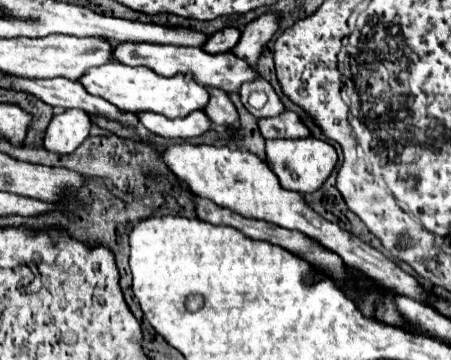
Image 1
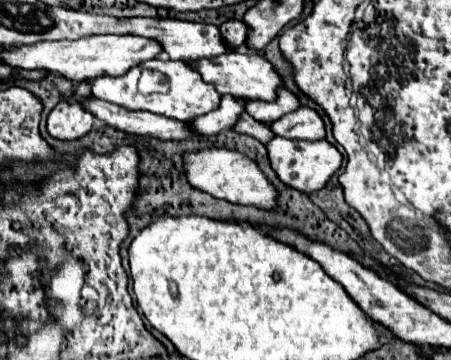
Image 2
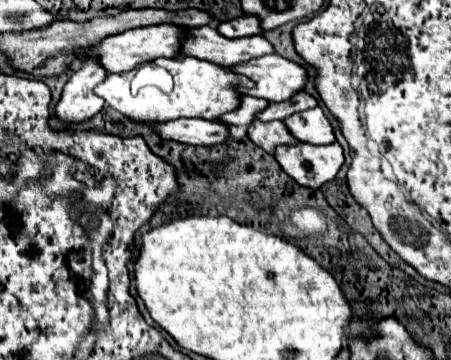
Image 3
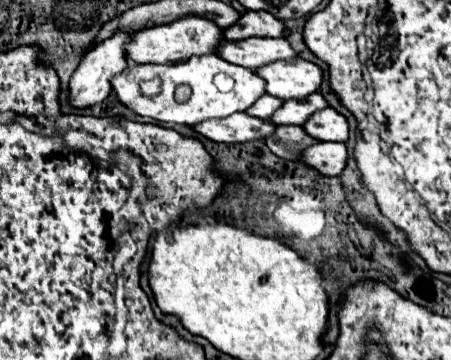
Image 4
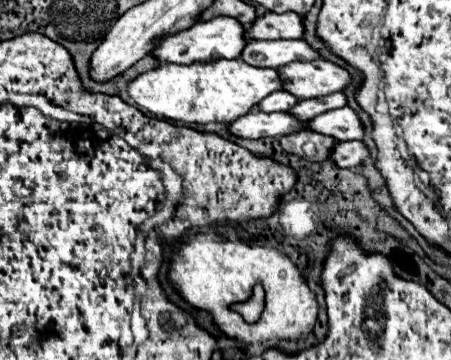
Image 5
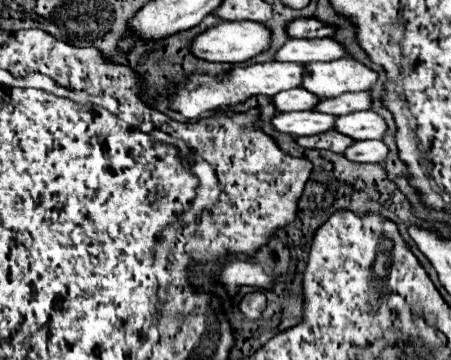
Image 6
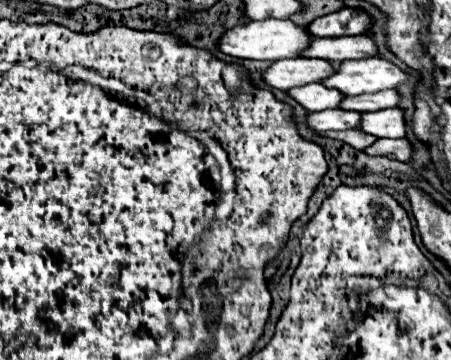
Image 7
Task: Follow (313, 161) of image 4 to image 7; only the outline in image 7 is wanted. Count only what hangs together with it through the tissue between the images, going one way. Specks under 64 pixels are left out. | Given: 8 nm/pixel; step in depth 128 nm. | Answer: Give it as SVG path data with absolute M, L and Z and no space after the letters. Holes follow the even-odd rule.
M400 138L400 140L376 140L372 146L364 148L364 152L368 156L386 156L390 160L400 160L400 162L408 162L412 156L412 146L408 144L408 140Z

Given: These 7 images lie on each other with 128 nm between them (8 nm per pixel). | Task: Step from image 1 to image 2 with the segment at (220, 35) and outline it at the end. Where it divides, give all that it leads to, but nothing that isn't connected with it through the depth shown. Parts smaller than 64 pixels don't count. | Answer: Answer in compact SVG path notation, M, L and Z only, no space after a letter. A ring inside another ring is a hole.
M228 20L220 26L220 34L224 36L224 44L232 44L232 48L240 48L246 42L248 28L240 20Z

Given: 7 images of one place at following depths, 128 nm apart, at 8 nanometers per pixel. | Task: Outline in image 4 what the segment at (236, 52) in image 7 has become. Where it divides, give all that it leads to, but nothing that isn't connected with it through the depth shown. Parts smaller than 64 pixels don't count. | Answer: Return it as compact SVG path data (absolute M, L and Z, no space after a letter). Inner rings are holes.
M182 16L180 20L174 20L172 24L162 24L154 28L144 28L132 34L132 40L126 44L126 58L144 64L174 64L174 62L184 62L192 56L202 56L202 54L212 54L216 52L218 44L224 40L222 28L218 28L214 22L204 20L200 16Z

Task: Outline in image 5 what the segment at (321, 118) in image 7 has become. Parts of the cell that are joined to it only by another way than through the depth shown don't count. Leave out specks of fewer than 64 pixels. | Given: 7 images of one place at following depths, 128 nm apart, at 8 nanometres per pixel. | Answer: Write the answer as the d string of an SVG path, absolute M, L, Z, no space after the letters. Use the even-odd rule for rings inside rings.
M248 112L228 124L228 132L238 138L282 138L286 134L298 132L306 128L308 124L298 122L292 114L288 112Z

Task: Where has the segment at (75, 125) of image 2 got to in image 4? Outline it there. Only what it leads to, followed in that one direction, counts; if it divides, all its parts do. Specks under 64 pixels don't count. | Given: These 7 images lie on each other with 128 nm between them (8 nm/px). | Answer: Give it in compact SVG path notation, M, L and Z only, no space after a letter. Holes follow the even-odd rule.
M118 32L82 56L80 66L74 70L74 74L70 78L70 86L68 86L68 104L72 108L76 108L76 110L92 108L110 94L110 78L120 74L128 66L126 54L124 54L124 44L128 40L130 40L130 32Z

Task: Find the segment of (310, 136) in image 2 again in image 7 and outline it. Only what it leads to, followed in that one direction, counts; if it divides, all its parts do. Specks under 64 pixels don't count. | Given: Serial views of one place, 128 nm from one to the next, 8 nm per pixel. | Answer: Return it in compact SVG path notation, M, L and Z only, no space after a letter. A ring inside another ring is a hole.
M386 108L380 112L366 112L360 118L360 128L376 138L404 138L406 126L400 108Z

